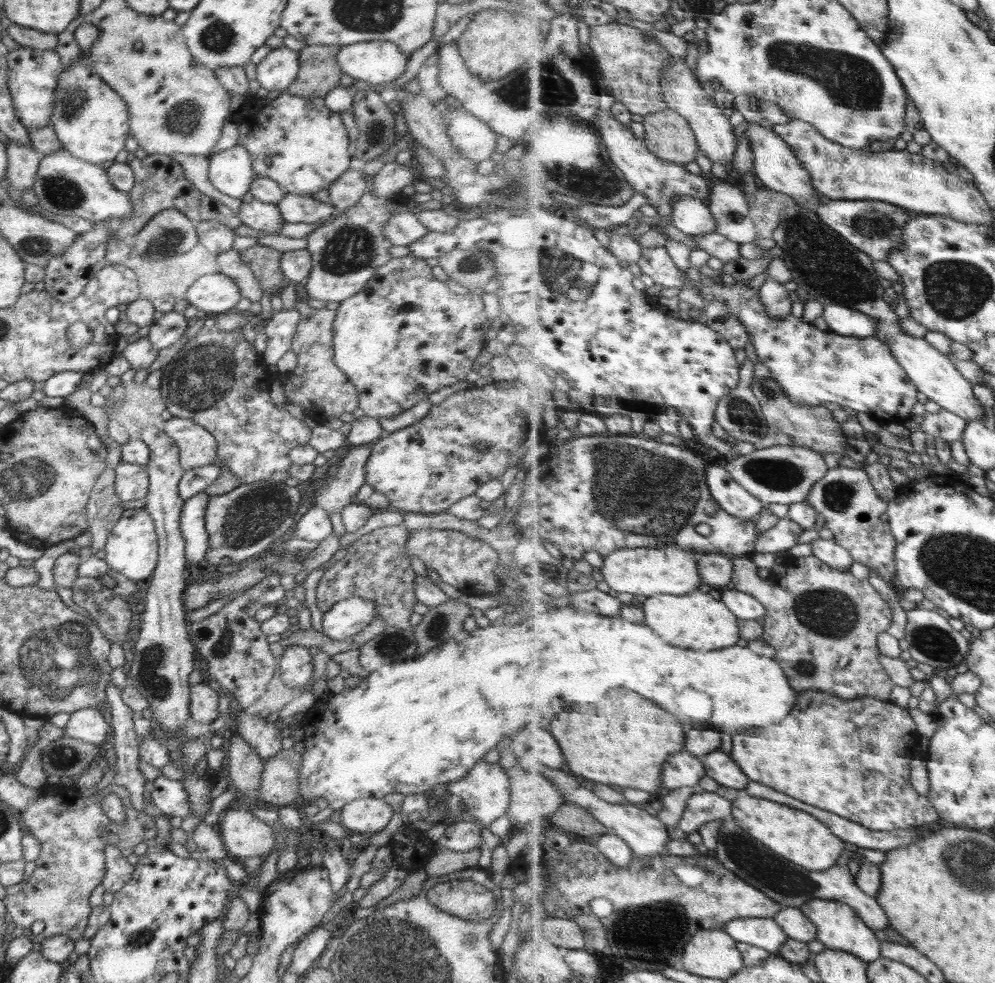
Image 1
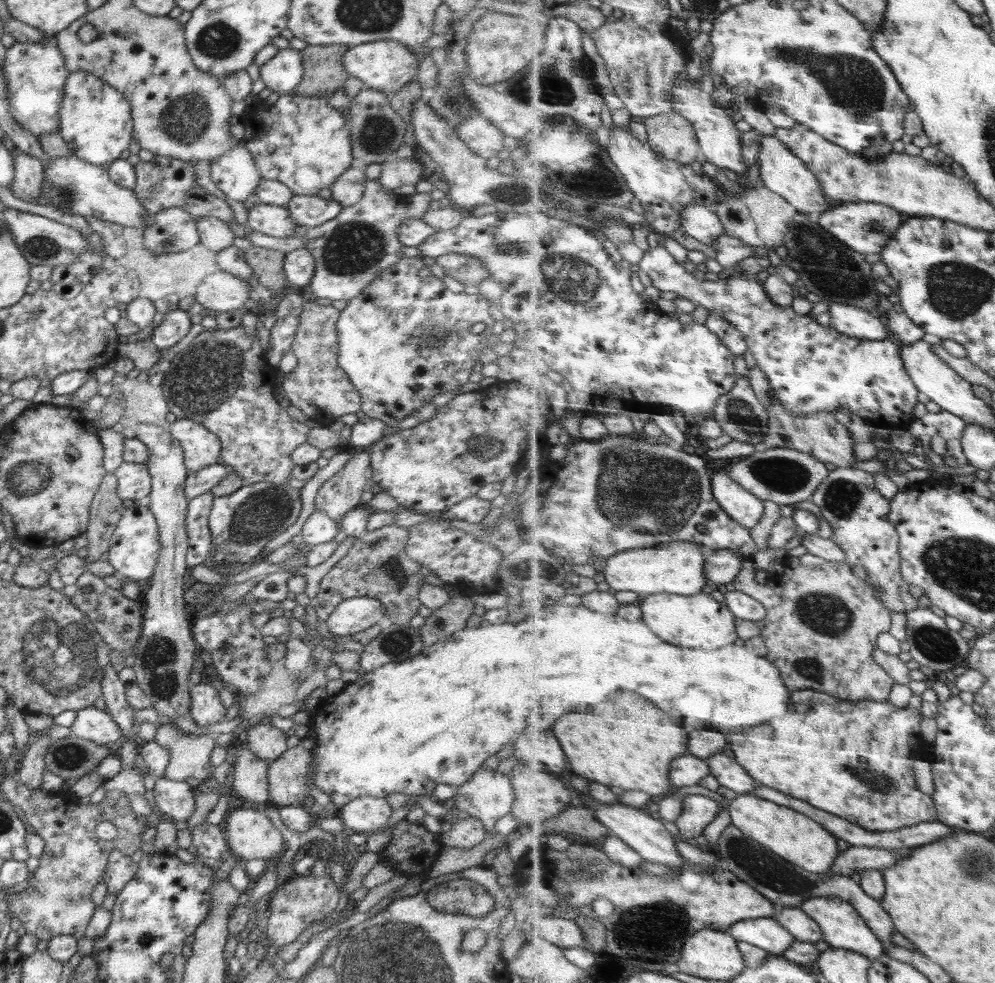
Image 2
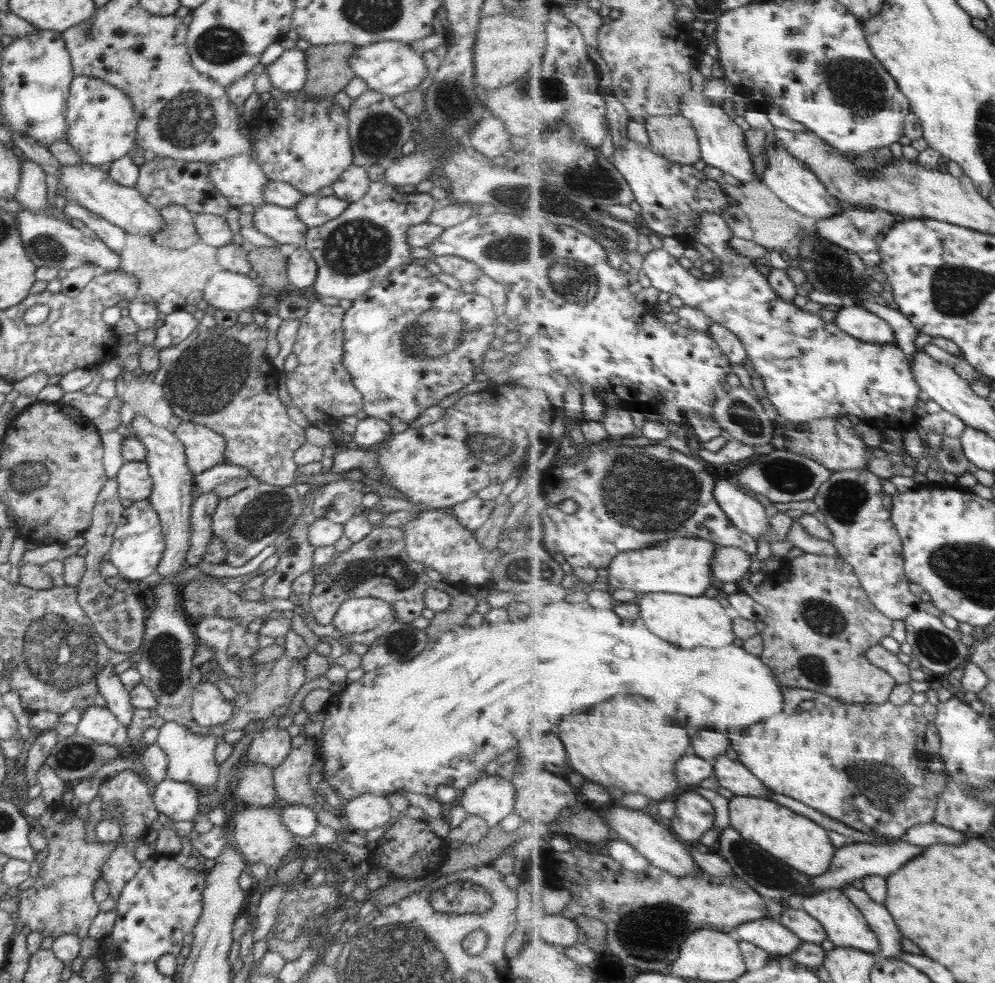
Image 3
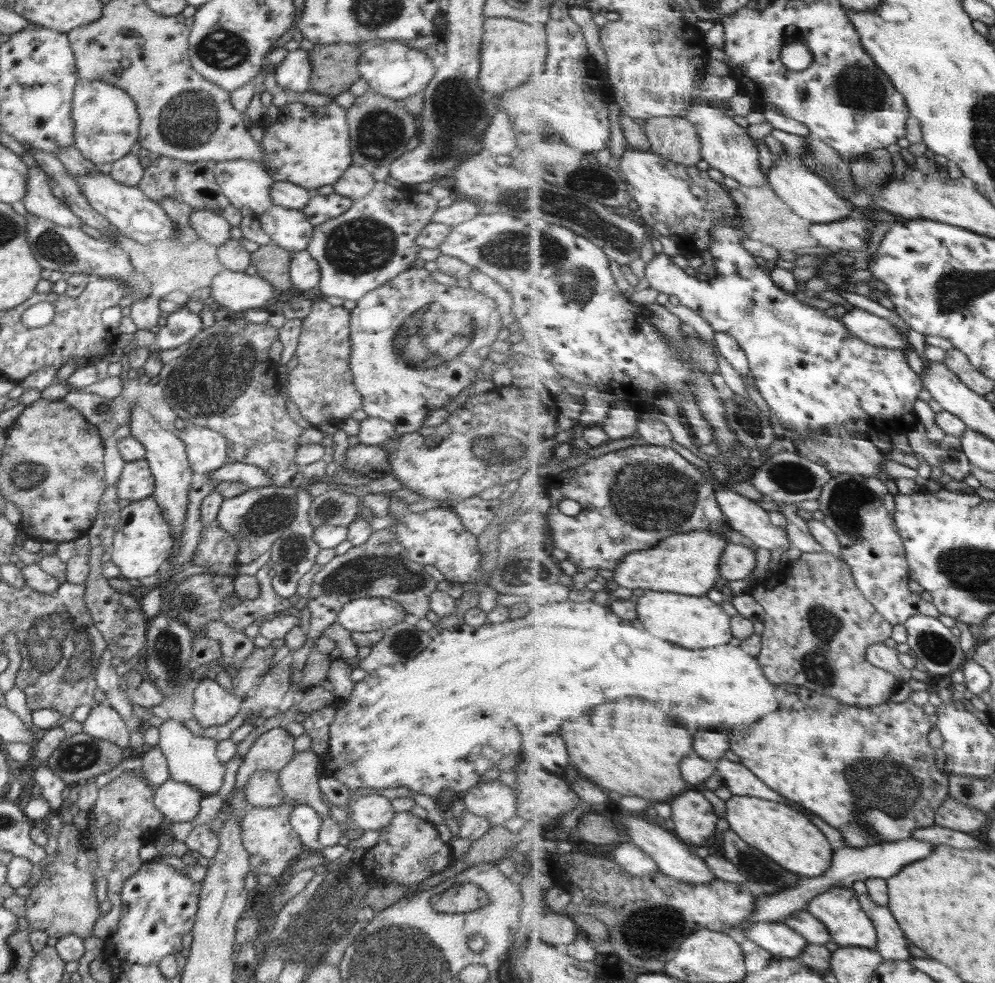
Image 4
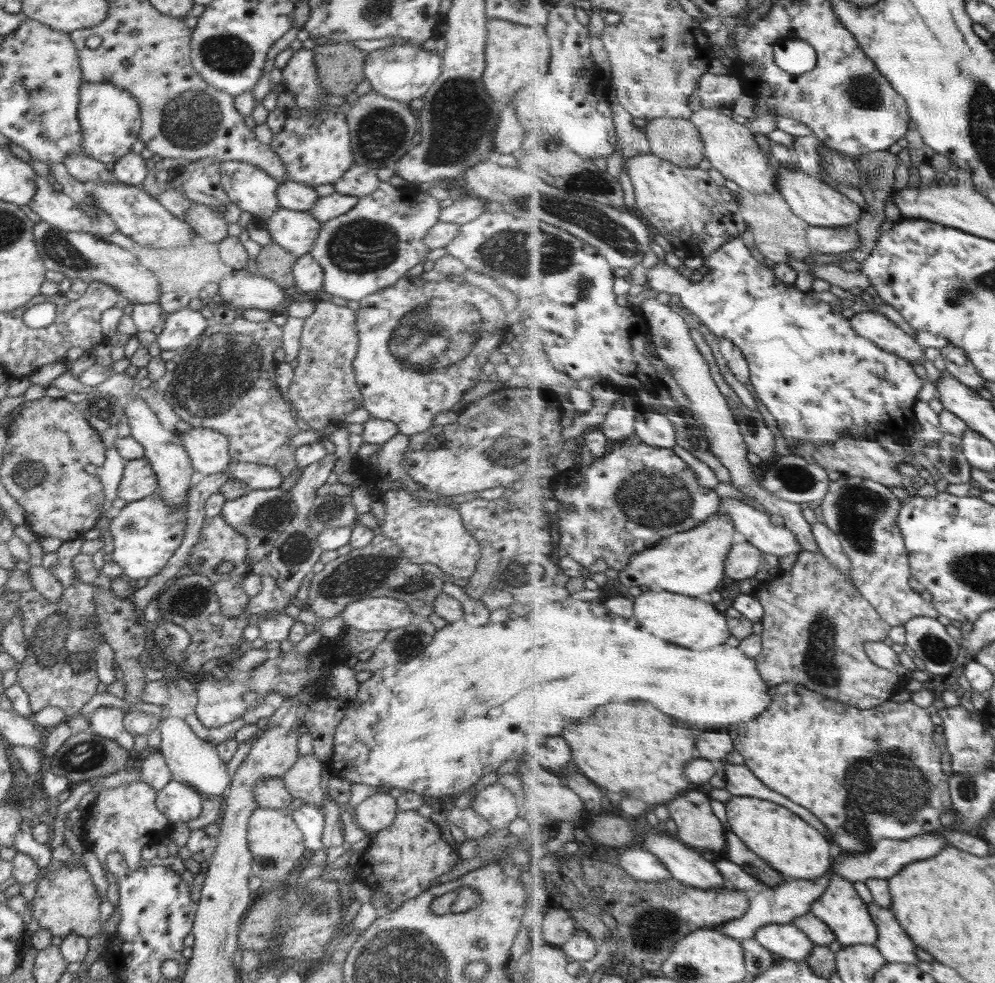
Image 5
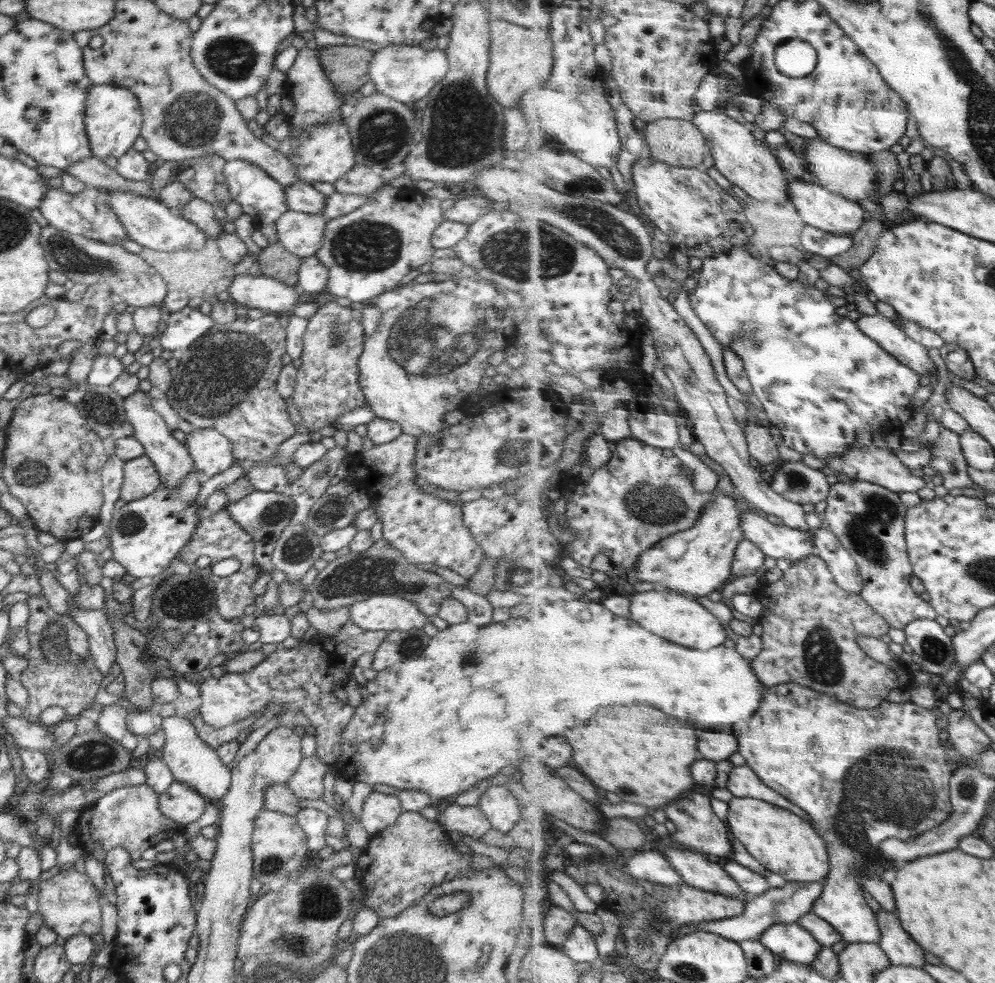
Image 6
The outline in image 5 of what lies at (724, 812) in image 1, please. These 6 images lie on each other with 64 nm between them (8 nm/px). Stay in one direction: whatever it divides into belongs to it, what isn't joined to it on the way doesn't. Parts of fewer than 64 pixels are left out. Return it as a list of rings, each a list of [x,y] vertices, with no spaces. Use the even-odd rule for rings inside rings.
[[[690,790],[668,805],[672,813],[672,819],[675,820],[678,826],[678,832],[676,833],[678,839],[700,851],[710,849],[712,852],[720,852],[720,850],[729,847],[727,834],[730,832],[730,828],[725,828],[722,820],[716,816],[716,812],[712,808],[712,799],[710,794],[705,794],[704,791]]]

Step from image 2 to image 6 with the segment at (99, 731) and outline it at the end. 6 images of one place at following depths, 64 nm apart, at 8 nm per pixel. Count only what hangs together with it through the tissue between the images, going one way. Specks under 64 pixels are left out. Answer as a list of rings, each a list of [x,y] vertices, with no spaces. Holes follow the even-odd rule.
[[[117,704],[111,706],[104,706],[98,715],[94,715],[97,722],[97,729],[119,742],[122,747],[128,751],[133,752],[137,747],[138,736],[128,730],[126,726],[126,715],[128,709],[124,709]]]

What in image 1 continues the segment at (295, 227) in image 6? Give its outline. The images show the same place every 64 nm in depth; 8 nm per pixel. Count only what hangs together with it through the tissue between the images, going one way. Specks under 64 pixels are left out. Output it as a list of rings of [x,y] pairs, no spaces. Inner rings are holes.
[[[257,199],[249,204],[242,201],[237,216],[242,224],[260,231],[274,232],[285,224],[278,206],[262,203]]]

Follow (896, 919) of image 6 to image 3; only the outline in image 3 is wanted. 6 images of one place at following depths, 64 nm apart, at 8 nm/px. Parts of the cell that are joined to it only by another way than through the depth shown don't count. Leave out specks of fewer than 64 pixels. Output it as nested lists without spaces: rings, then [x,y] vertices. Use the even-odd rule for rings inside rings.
[[[849,884],[842,889],[859,906],[859,909],[863,911],[872,928],[876,931],[876,934],[879,934],[879,939],[883,944],[883,949],[879,956],[899,958],[906,951],[903,945],[904,934],[900,932],[894,916],[890,914],[891,910],[885,903],[876,902],[872,899],[871,895],[864,888],[856,888],[856,886]]]

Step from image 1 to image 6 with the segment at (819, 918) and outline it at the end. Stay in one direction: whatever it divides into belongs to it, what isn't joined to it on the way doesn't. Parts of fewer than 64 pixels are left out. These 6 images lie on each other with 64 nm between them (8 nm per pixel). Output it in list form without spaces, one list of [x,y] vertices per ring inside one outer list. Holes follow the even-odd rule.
[[[796,682],[772,687],[762,684],[762,694],[765,701],[763,708],[755,714],[756,718],[740,722],[736,726],[736,736],[740,738],[739,753],[748,758],[747,765],[754,768],[768,786],[780,791],[780,794],[808,812],[813,818],[815,829],[824,834],[824,838],[828,838],[832,869],[826,878],[823,895],[813,906],[813,912],[831,922],[850,944],[879,943],[883,930],[877,912],[872,906],[868,906],[862,888],[865,888],[865,882],[870,878],[865,874],[871,869],[871,864],[881,859],[883,842],[888,839],[911,841],[943,825],[955,812],[951,780],[958,767],[948,764],[946,747],[951,746],[944,745],[940,739],[944,724],[932,709],[920,706],[912,700],[903,703],[886,701],[878,708],[865,709]]]

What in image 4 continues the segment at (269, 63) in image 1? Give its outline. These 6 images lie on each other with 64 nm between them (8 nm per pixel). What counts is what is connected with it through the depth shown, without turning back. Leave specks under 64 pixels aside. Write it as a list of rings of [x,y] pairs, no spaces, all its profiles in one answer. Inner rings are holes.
[[[304,49],[288,51],[286,57],[275,68],[274,80],[280,88],[304,93],[309,90],[311,62],[309,52]]]

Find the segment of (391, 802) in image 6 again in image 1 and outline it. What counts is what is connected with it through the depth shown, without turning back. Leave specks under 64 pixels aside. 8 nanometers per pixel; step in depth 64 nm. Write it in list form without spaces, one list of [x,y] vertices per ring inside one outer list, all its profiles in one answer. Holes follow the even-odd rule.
[[[358,798],[345,804],[340,814],[341,825],[349,833],[371,835],[380,832],[389,822],[394,810],[382,798]]]

